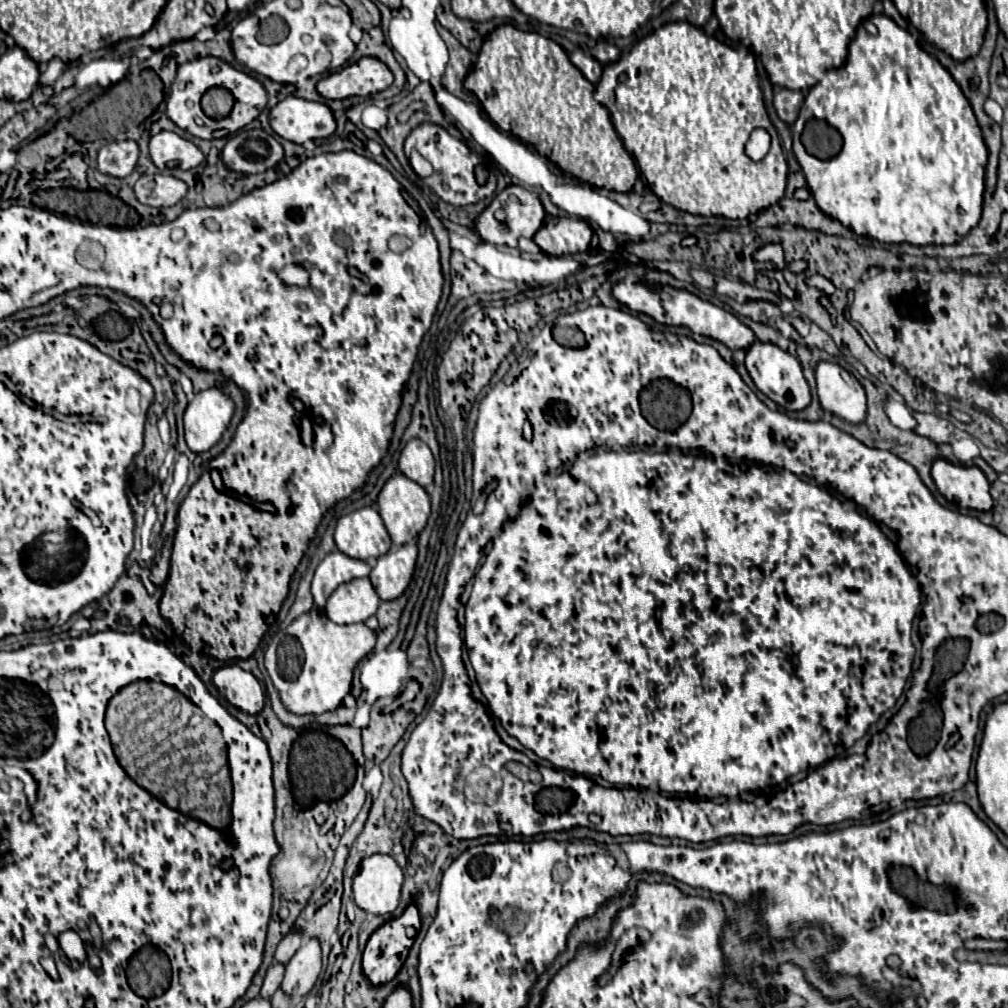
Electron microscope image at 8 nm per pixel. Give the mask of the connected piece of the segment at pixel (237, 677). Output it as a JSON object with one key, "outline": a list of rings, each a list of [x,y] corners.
{"outline":[[[237,665],[217,669],[213,675],[213,683],[233,707],[249,715],[257,715],[265,705],[265,695],[255,675],[243,671]]]}

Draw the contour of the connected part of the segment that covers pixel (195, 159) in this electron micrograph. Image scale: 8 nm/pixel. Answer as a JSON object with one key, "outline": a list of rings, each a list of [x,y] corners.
{"outline":[[[161,131],[153,135],[149,141],[149,153],[159,169],[175,165],[187,171],[205,161],[205,155],[199,151],[199,147],[195,147],[191,141],[179,137],[173,131]]]}

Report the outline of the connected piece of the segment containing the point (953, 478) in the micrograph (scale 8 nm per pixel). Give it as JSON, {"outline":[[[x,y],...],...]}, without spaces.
{"outline":[[[937,459],[937,463],[933,463],[931,475],[941,495],[955,505],[975,511],[993,509],[989,481],[979,467],[961,467],[945,459]]]}

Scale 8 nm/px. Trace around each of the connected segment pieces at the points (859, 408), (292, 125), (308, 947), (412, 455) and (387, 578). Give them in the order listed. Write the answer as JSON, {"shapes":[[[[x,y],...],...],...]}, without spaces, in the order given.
{"shapes":[[[[821,361],[817,365],[817,393],[821,407],[847,423],[859,425],[867,417],[867,399],[863,385],[843,367]]],[[[295,95],[285,97],[271,109],[269,123],[277,135],[293,143],[329,137],[335,131],[335,117],[327,105]]],[[[309,939],[285,967],[285,977],[281,983],[283,993],[291,999],[305,997],[313,989],[319,971],[321,971],[321,947],[315,939]]],[[[411,439],[401,451],[399,471],[421,487],[431,485],[435,475],[435,459],[431,449],[421,443],[421,439]]],[[[403,545],[381,555],[369,575],[381,601],[393,601],[405,593],[415,571],[417,545]]]]}

